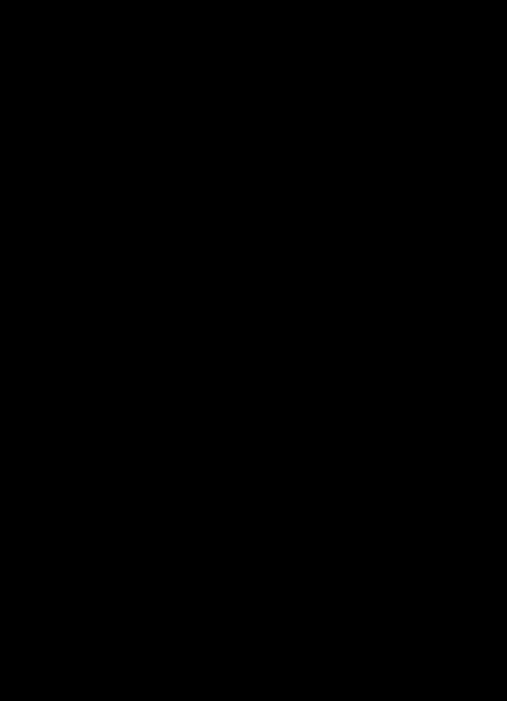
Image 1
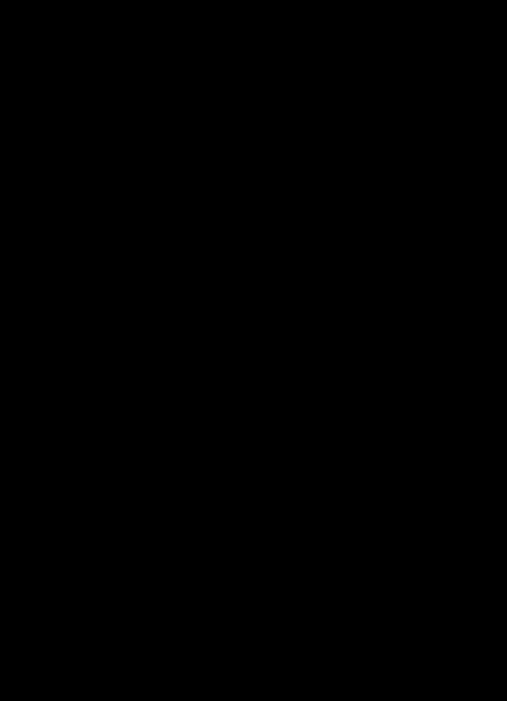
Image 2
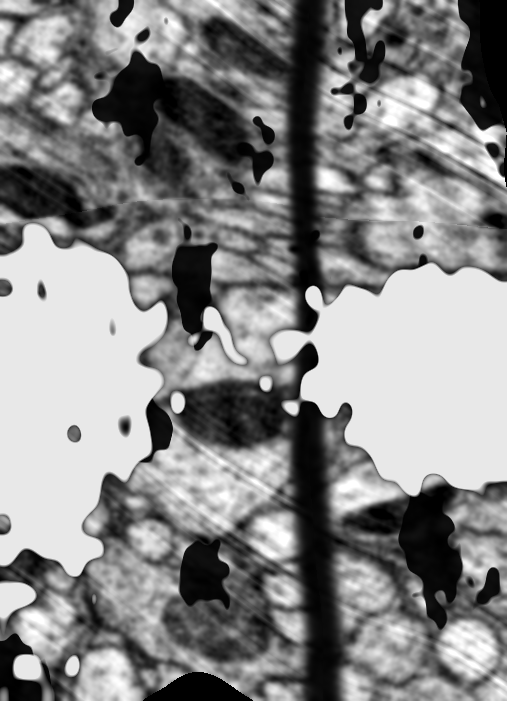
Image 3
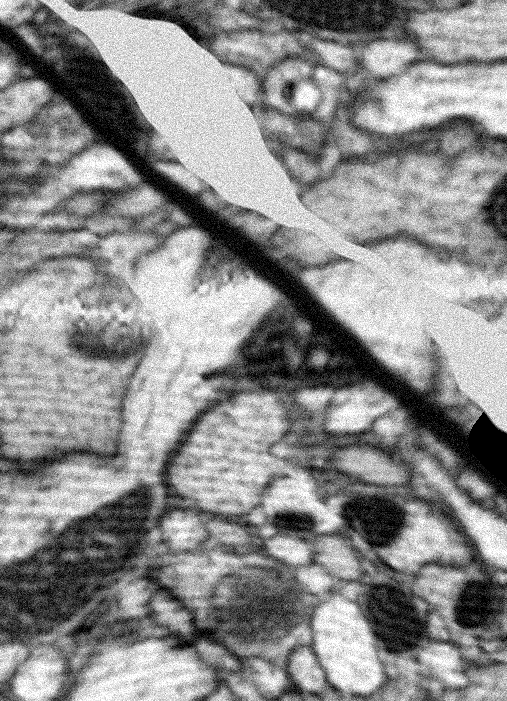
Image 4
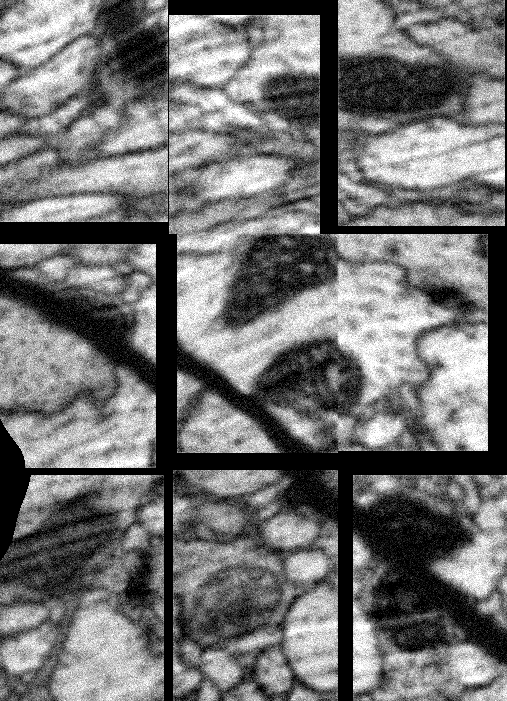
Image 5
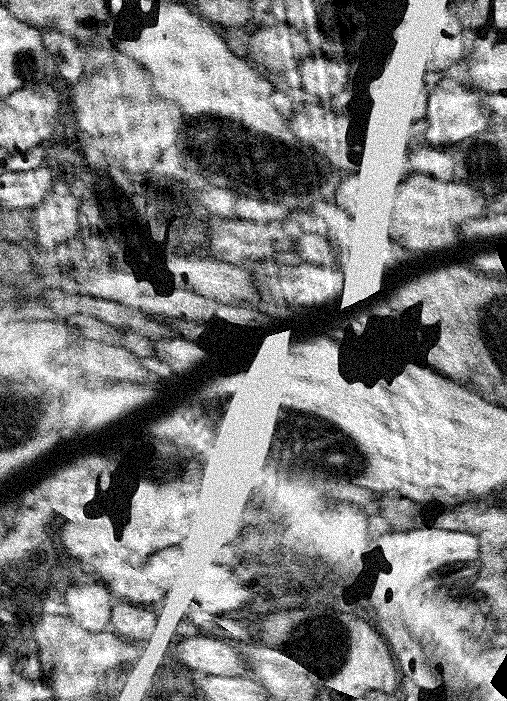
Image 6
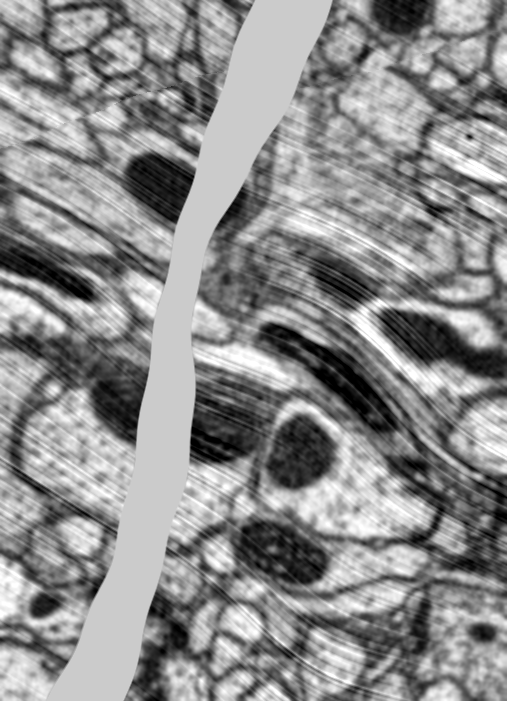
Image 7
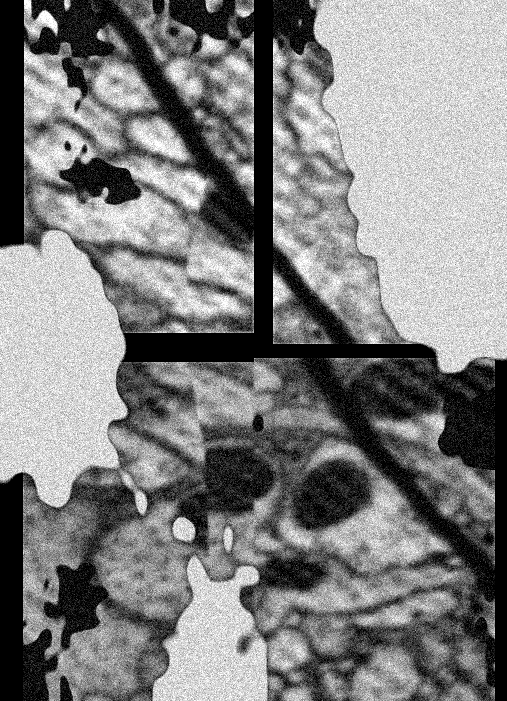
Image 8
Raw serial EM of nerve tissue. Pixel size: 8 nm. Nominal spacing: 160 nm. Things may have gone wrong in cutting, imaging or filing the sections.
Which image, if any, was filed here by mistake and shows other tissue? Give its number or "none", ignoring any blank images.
none

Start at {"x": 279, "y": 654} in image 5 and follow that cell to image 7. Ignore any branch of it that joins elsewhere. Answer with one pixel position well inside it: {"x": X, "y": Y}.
{"x": 228, "y": 692}

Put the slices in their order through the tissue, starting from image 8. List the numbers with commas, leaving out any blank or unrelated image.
8, 7, 3, 6, 4, 5

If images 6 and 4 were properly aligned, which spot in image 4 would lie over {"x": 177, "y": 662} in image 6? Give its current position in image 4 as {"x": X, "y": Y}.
{"x": 276, "y": 564}

